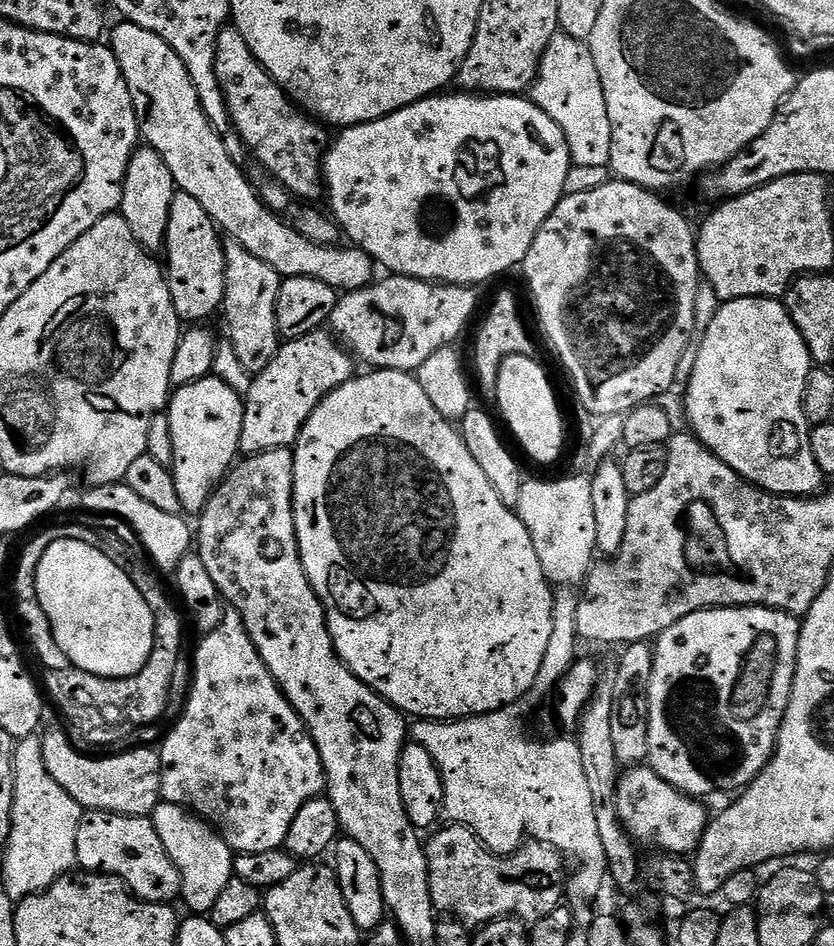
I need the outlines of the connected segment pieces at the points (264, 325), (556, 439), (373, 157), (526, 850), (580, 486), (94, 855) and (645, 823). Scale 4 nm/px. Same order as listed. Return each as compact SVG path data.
M231 238L224 240L224 257L226 258L226 290L222 305L222 317L228 323L227 339L232 349L238 354L239 361L249 374L266 370L280 349L282 337L278 330L276 307L278 290L282 277L262 258L254 258Z
M531 355L507 356L500 363L494 399L500 403L500 412L504 415L509 430L516 435L517 442L524 447L525 454L536 464L552 464L564 452L564 416L560 413L560 404L556 401L556 392L552 389L552 384L548 381L543 366L532 359Z
M433 94L426 100L419 100L414 102L410 106L406 106L402 110L392 112L389 116L383 116L378 118L374 122L366 122L365 124L356 124L353 128L345 128L339 133L340 137L333 139L331 143L327 145L326 151L322 157L322 180L323 183L328 183L328 204L330 209L330 215L333 220L336 221L341 233L345 237L348 236L355 247L360 248L364 252L367 252L372 257L373 261L377 265L380 264L384 268L389 268L389 273L397 276L415 276L417 278L435 278L440 282L463 282L468 286L481 286L487 280L492 280L495 276L500 276L503 272L508 272L511 268L519 269L523 265L526 254L530 254L530 246L534 242L534 238L538 234L538 230L546 222L546 218L550 218L550 214L558 206L558 202L566 195L566 189L568 184L568 171L574 168L572 161L571 150L568 149L567 136L563 133L558 126L558 122L554 122L554 118L550 118L546 111L540 109L538 105L531 98L525 98L520 94L513 94L510 96L501 96L499 94L459 94L460 96L444 96L448 94Z
M449 823L447 827L441 832L433 831L431 833L433 836L429 840L427 837L426 840L430 898L434 902L437 913L447 914L468 925L469 929L476 930L492 920L500 920L503 916L535 922L546 918L553 910L561 907L566 896L565 857L555 848L549 844L528 842L517 848L515 852L497 854L485 848L476 839L476 835L464 825Z
M570 476L552 482L527 479L519 495L516 513L531 534L549 583L571 588L581 585L593 567L594 554L598 550L591 477Z
M85 811L78 826L76 862L83 871L117 876L137 900L172 904L181 895L178 870L147 816Z
M628 766L620 773L616 787L618 814L628 835L641 845L657 844L668 854L695 853L710 823L710 812L700 804L697 797L687 796L663 780L651 766Z

